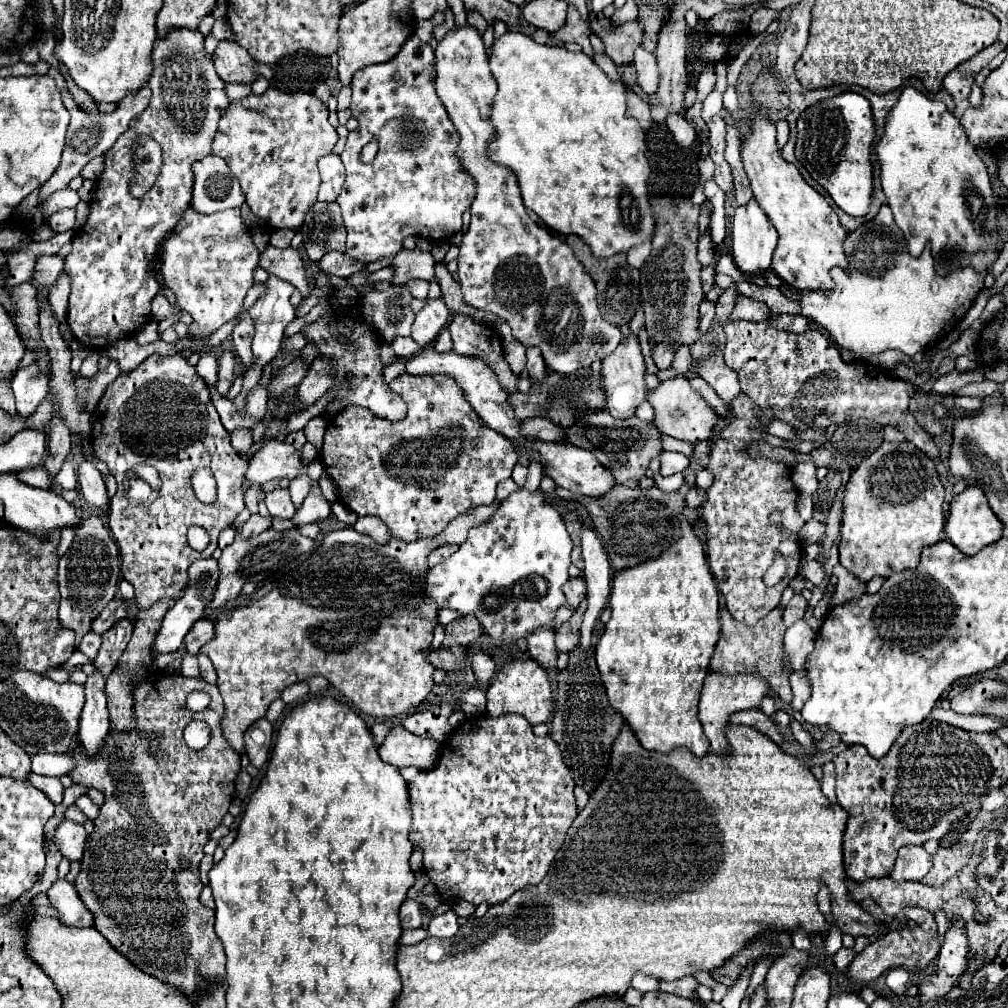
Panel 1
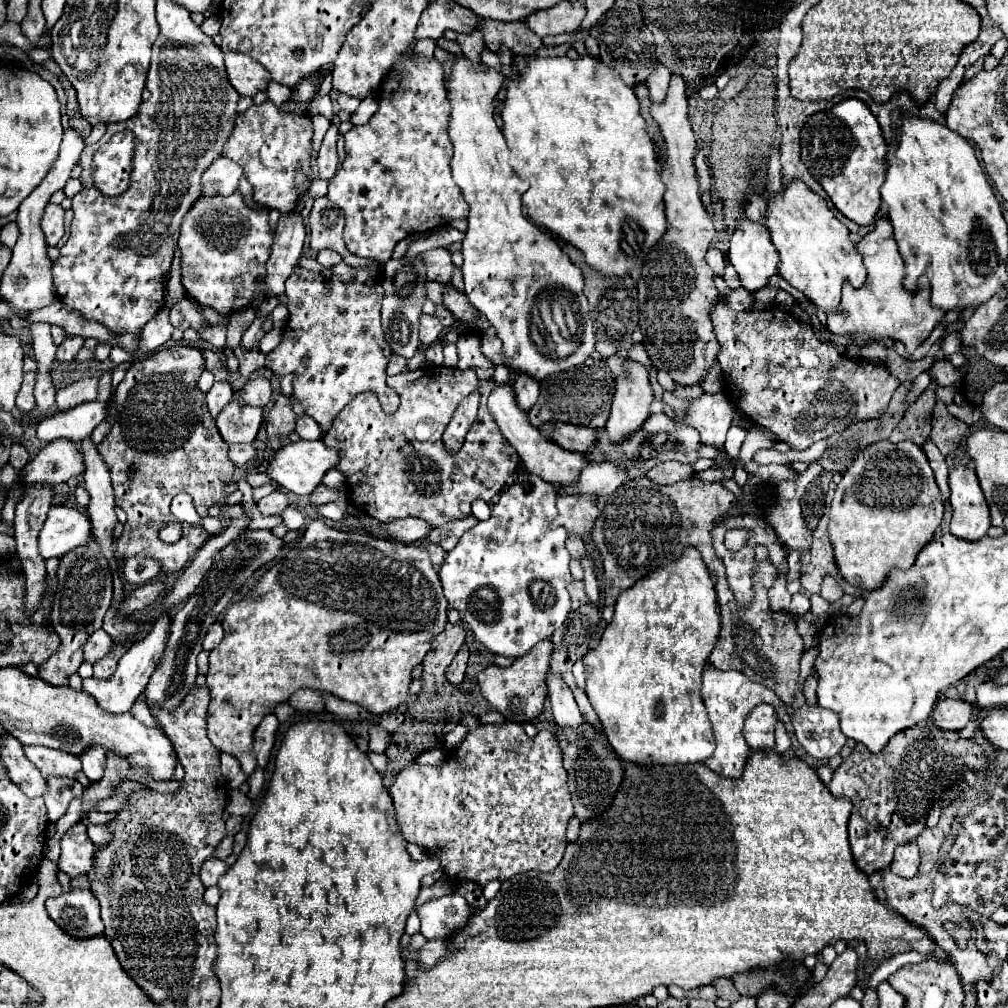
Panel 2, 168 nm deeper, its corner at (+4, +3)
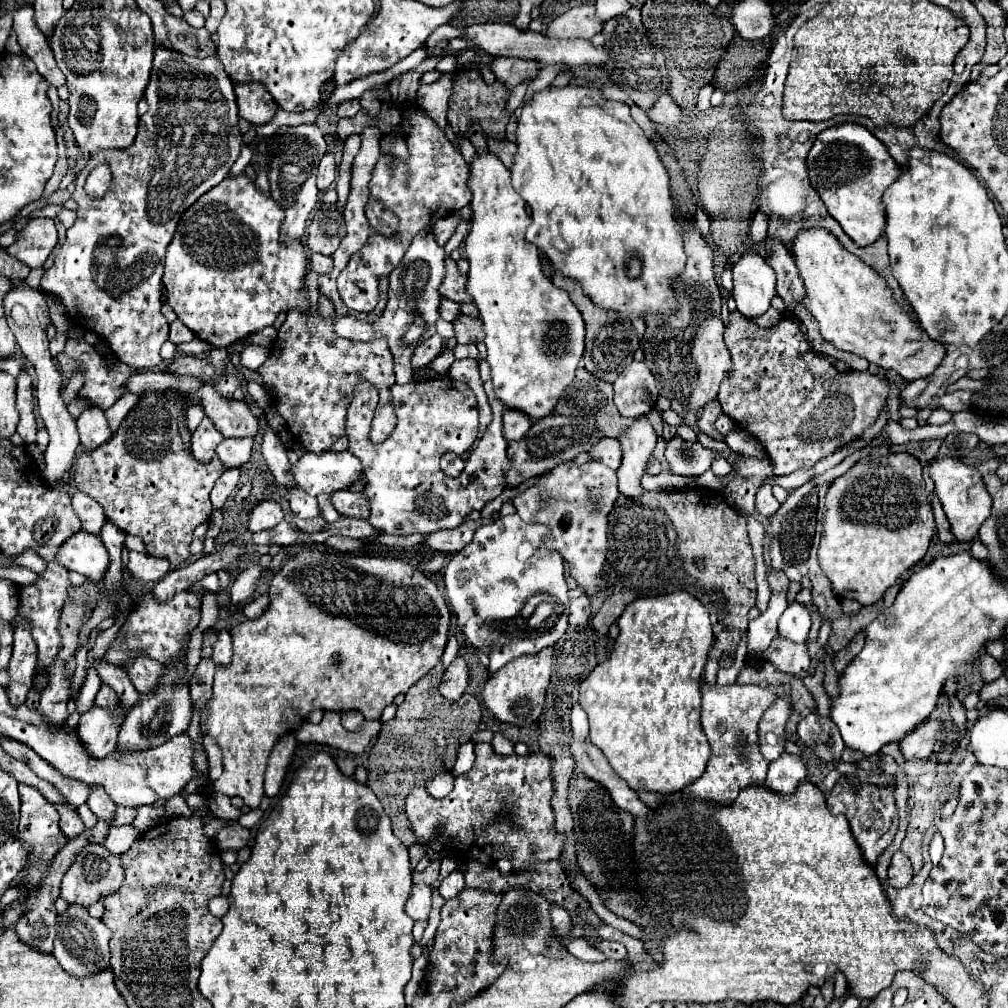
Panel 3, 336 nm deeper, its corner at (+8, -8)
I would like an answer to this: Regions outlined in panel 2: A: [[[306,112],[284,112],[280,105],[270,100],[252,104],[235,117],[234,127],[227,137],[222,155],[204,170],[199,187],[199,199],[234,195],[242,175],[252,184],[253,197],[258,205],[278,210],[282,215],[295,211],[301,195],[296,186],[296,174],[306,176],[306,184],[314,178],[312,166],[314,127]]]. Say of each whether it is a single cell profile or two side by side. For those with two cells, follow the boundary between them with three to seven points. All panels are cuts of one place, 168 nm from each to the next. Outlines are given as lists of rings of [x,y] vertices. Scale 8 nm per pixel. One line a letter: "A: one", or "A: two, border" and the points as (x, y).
A: two, border (221, 155), (229, 157), (237, 163), (242, 169), (243, 174)

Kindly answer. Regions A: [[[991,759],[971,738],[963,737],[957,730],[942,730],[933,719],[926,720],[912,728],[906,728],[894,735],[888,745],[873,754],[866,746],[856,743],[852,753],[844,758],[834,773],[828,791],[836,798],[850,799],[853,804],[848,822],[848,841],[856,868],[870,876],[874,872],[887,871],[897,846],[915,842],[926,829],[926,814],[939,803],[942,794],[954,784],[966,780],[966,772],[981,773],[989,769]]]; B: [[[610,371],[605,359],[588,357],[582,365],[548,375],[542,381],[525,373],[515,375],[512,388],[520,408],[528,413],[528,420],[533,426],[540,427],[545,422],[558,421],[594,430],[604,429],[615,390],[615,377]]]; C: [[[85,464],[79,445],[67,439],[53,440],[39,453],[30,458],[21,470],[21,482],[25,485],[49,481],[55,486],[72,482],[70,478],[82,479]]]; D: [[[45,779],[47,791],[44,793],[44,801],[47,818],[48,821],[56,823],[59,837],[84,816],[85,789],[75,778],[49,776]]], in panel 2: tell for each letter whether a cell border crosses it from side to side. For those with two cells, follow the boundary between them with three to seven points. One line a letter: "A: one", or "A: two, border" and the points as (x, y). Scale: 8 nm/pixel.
A: one
B: two, border (539, 381), (538, 395), (535, 402), (527, 410), (528, 412)
C: one
D: two, border (82, 796), (74, 797), (56, 822)

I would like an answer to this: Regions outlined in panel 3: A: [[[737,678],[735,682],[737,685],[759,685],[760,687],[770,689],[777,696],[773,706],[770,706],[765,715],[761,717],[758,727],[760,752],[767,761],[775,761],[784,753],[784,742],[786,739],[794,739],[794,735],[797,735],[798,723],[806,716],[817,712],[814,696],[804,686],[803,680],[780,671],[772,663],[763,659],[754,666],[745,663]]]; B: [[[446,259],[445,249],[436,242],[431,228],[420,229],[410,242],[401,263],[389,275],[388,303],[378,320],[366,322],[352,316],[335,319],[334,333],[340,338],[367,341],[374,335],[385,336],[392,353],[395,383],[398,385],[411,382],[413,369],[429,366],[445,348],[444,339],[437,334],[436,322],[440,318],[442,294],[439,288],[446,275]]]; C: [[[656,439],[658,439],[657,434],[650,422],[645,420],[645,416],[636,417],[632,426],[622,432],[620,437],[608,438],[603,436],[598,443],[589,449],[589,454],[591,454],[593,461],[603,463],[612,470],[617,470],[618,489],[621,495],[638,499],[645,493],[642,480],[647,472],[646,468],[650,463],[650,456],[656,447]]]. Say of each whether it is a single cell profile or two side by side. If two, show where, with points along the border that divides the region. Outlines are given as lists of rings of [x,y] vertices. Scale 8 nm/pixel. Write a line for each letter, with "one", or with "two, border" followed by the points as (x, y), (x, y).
A: two, border (777, 698), (786, 697), (792, 705), (791, 714), (784, 725), (784, 735), (787, 738)
B: two, border (436, 334), (434, 333), (425, 338), (414, 349), (409, 358), (409, 363), (413, 368)
C: two, border (618, 438), (622, 454), (621, 463), (617, 470)

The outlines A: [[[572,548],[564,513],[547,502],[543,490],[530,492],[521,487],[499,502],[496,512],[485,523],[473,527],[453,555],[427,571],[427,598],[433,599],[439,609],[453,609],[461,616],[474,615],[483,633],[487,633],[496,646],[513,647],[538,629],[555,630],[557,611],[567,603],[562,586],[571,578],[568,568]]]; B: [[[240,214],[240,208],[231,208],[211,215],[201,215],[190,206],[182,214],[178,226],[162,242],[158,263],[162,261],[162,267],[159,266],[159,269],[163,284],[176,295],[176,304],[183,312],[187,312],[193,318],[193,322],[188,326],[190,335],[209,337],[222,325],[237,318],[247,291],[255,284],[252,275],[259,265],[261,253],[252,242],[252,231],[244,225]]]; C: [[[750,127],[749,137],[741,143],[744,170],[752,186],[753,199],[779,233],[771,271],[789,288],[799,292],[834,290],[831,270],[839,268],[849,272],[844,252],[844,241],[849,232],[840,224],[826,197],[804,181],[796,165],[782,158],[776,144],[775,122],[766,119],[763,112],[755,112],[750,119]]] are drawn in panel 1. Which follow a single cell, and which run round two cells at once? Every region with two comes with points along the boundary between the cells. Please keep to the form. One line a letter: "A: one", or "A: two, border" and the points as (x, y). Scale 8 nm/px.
A: one
B: one
C: one

